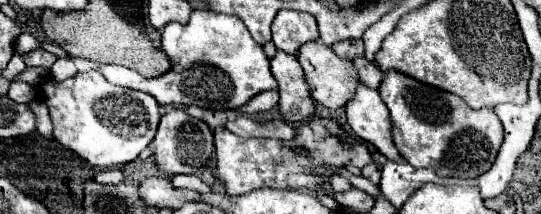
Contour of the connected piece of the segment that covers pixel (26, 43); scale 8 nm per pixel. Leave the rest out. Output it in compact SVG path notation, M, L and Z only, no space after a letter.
M22 33L18 39L16 39L16 53L28 53L28 51L32 51L32 49L38 49L40 47L40 43L32 37L32 35L28 35L28 33Z

